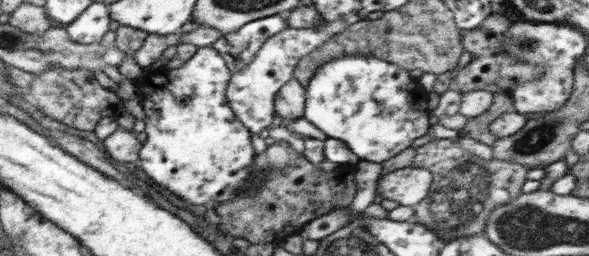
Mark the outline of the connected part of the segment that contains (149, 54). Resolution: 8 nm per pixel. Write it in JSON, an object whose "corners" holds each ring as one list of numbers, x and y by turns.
{"corners":[[191,18,174,33,168,35,148,34,146,39,144,39,144,43,136,50,136,54,134,54,136,63,139,63,143,69,152,65,152,63,161,57,163,51,168,46,180,44,180,39,184,37,184,34,194,31,197,27,199,25]]}

